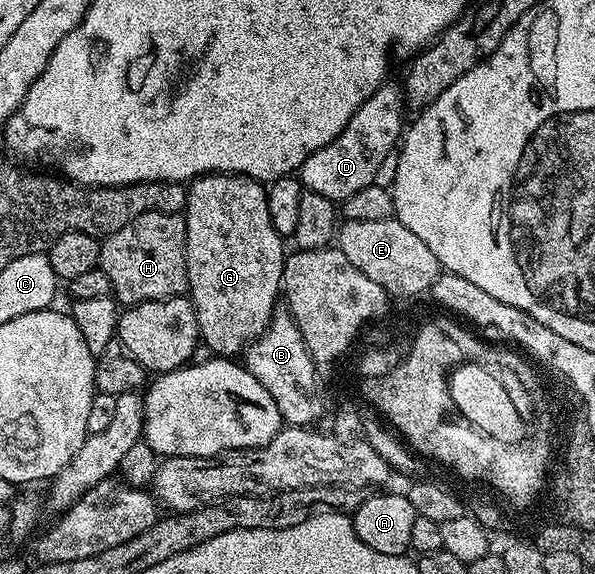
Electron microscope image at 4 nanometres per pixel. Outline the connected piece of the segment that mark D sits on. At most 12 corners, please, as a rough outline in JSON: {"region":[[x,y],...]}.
{"region":[[383,83],[300,180],[341,203],[374,184],[404,133],[404,93]]}

